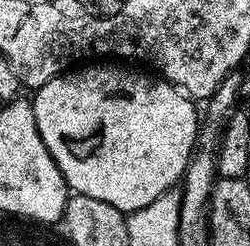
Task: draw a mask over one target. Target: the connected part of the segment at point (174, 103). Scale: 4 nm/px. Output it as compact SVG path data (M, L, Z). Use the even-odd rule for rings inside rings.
M87 64L64 72L34 91L31 108L41 140L59 166L68 187L74 193L105 200L105 204L113 204L113 208L130 212L153 204L157 196L182 179L195 152L201 114L195 111L196 103L178 86L172 86L154 73L142 74L123 66L126 65Z

